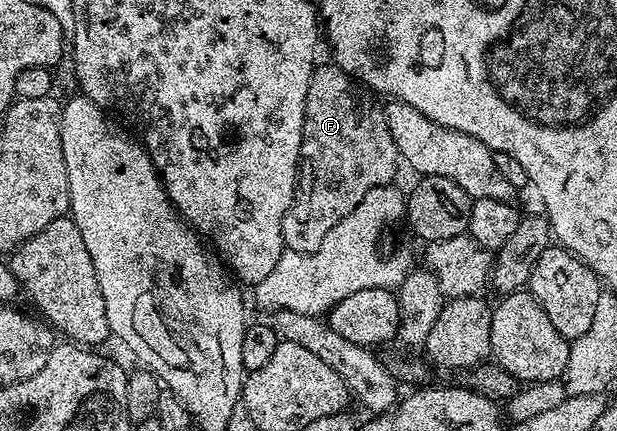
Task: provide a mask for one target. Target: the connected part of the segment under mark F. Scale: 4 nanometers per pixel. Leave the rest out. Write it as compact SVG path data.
M319 63L308 82L308 98L304 106L304 126L302 127L302 154L298 170L298 190L294 194L292 206L284 214L282 223L282 243L292 252L315 252L324 242L324 234L340 222L340 218L348 218L356 206L364 199L364 194L375 186L391 183L398 172L400 157L396 150L396 142L392 142L392 130L388 130L388 122L383 105L354 77L340 70L337 64Z

